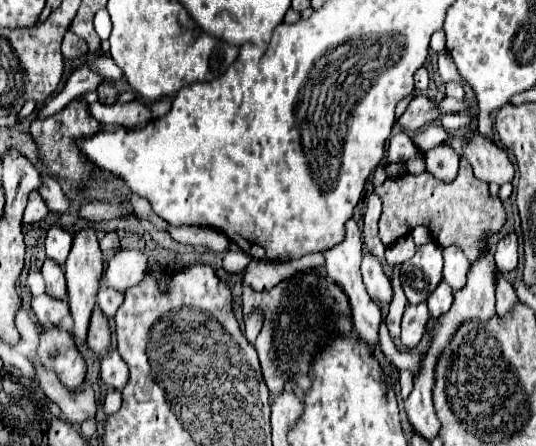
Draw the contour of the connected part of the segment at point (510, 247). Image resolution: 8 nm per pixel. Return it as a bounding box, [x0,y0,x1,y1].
[496,234,518,272]

